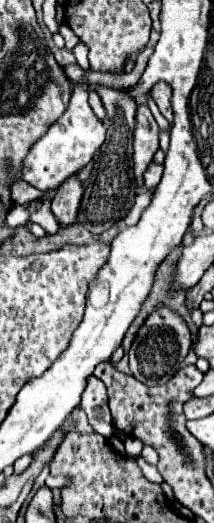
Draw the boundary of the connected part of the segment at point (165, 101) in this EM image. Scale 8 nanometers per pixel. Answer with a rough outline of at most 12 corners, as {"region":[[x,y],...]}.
{"region":[[164,81],[152,87],[160,113],[172,123],[172,89]]}

